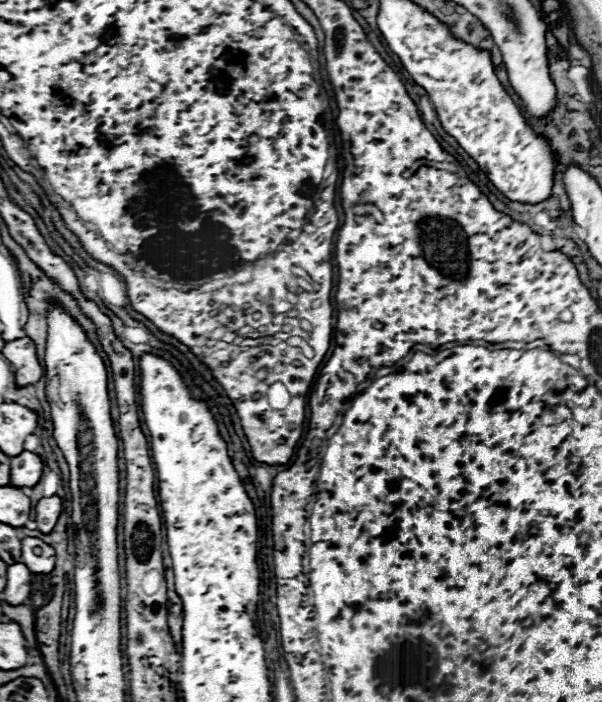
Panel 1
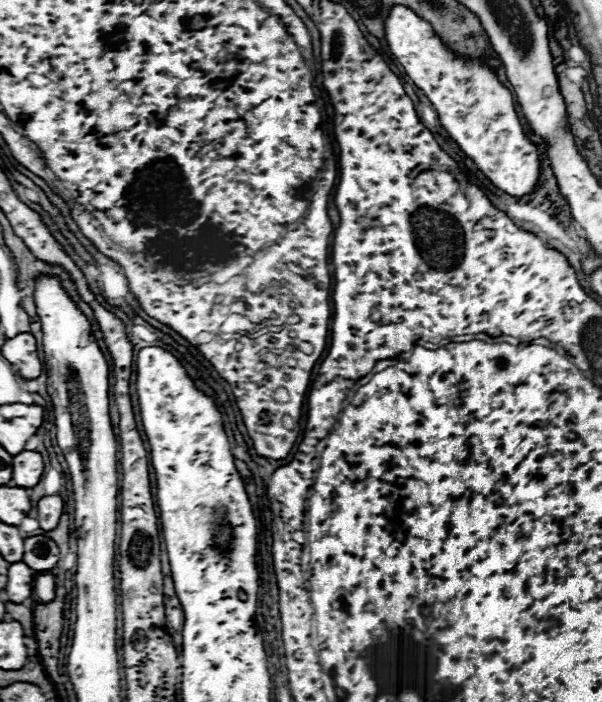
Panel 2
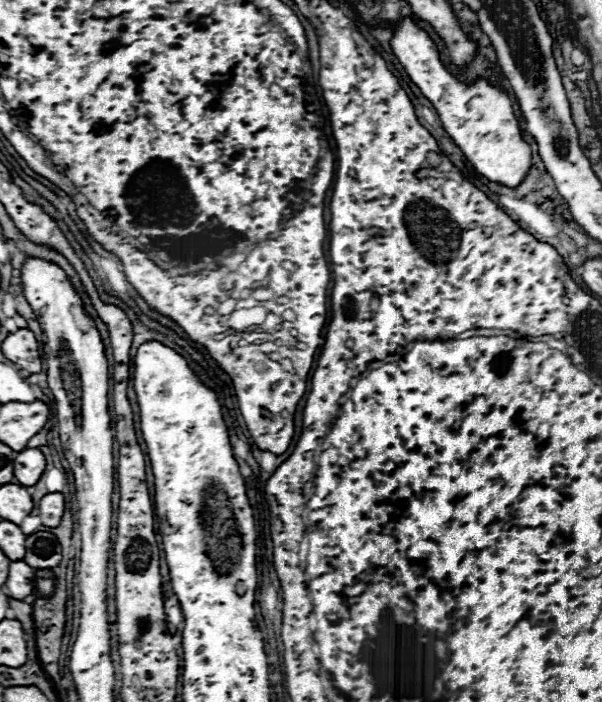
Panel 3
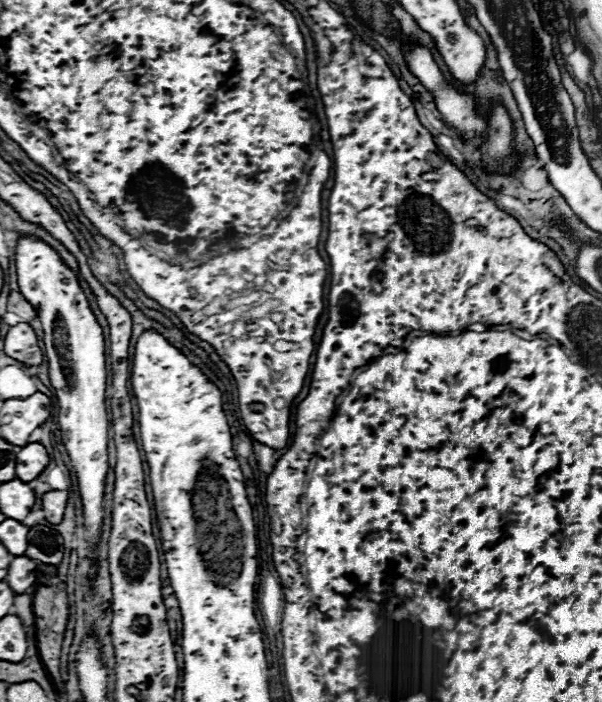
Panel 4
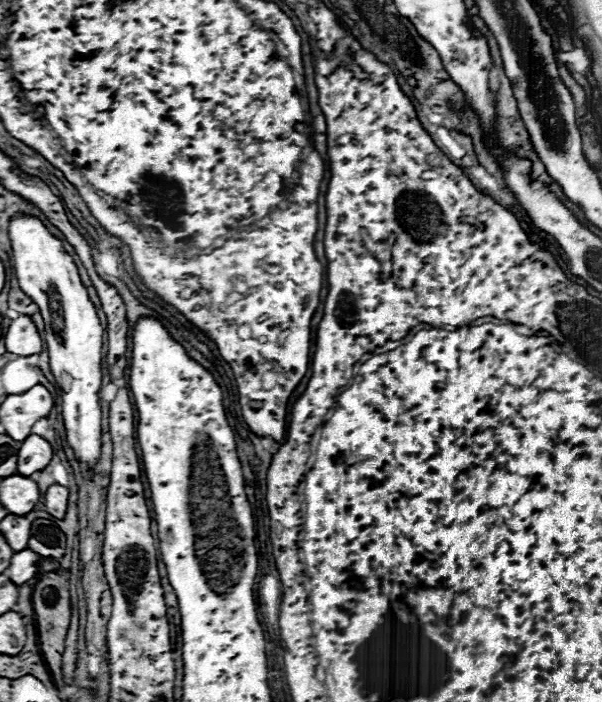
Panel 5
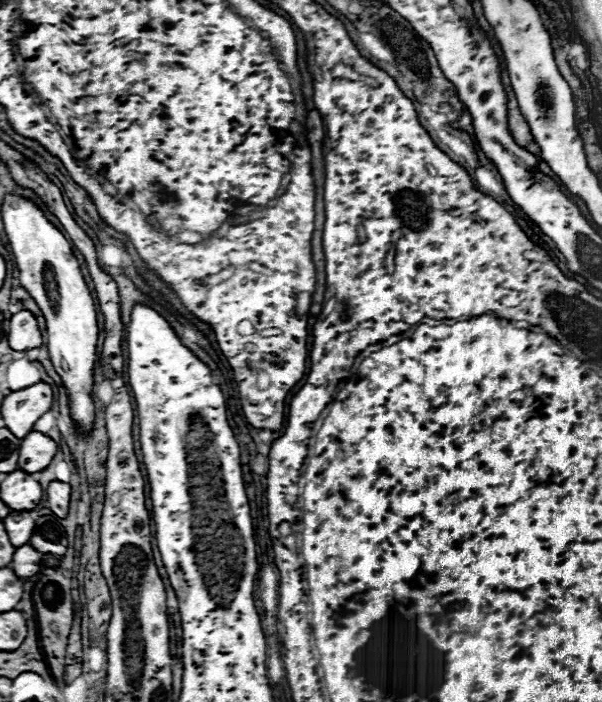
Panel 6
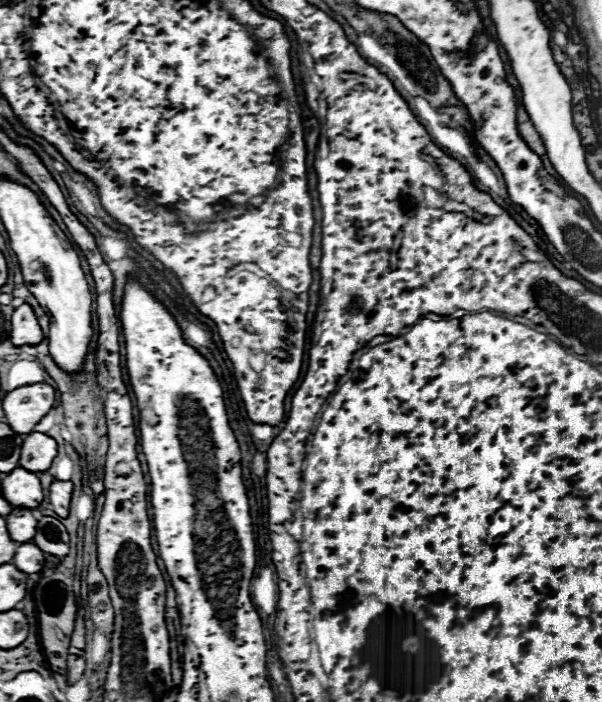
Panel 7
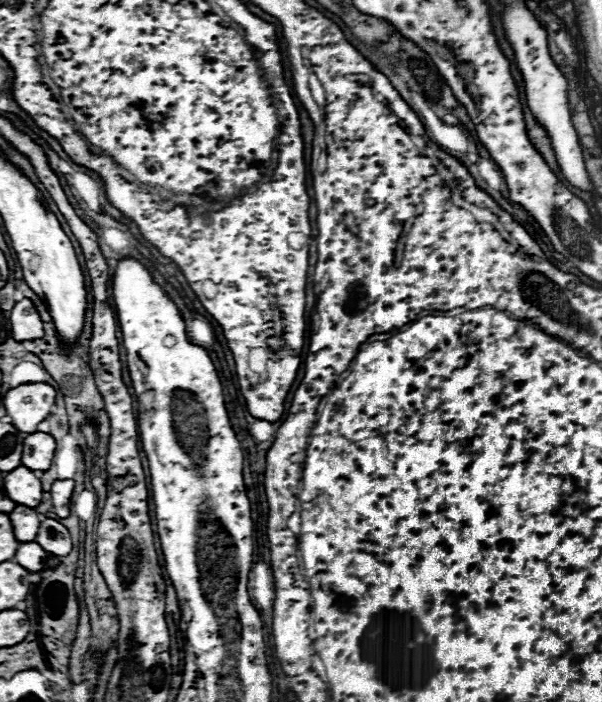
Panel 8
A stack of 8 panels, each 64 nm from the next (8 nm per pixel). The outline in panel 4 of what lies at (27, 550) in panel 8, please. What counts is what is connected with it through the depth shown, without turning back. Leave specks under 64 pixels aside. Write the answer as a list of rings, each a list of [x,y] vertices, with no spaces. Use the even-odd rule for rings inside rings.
[[[26,554],[14,556],[6,574],[6,582],[16,594],[26,592],[28,586],[36,582],[36,562],[30,560]]]

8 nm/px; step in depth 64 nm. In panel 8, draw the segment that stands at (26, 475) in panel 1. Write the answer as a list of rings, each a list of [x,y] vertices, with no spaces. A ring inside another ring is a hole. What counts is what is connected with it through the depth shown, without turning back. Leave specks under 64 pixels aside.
[[[34,432],[24,440],[22,450],[22,464],[30,470],[48,470],[54,458],[56,442],[46,432]]]

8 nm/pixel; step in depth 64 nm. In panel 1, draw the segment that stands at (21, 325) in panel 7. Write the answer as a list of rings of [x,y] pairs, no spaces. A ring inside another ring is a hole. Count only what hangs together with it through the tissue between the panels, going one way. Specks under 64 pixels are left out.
[[[24,336],[18,340],[12,340],[4,346],[2,354],[6,356],[6,360],[12,364],[14,368],[14,376],[16,376],[16,384],[18,386],[26,386],[26,384],[34,384],[42,378],[44,370],[38,362],[36,356],[36,346],[34,342]]]

